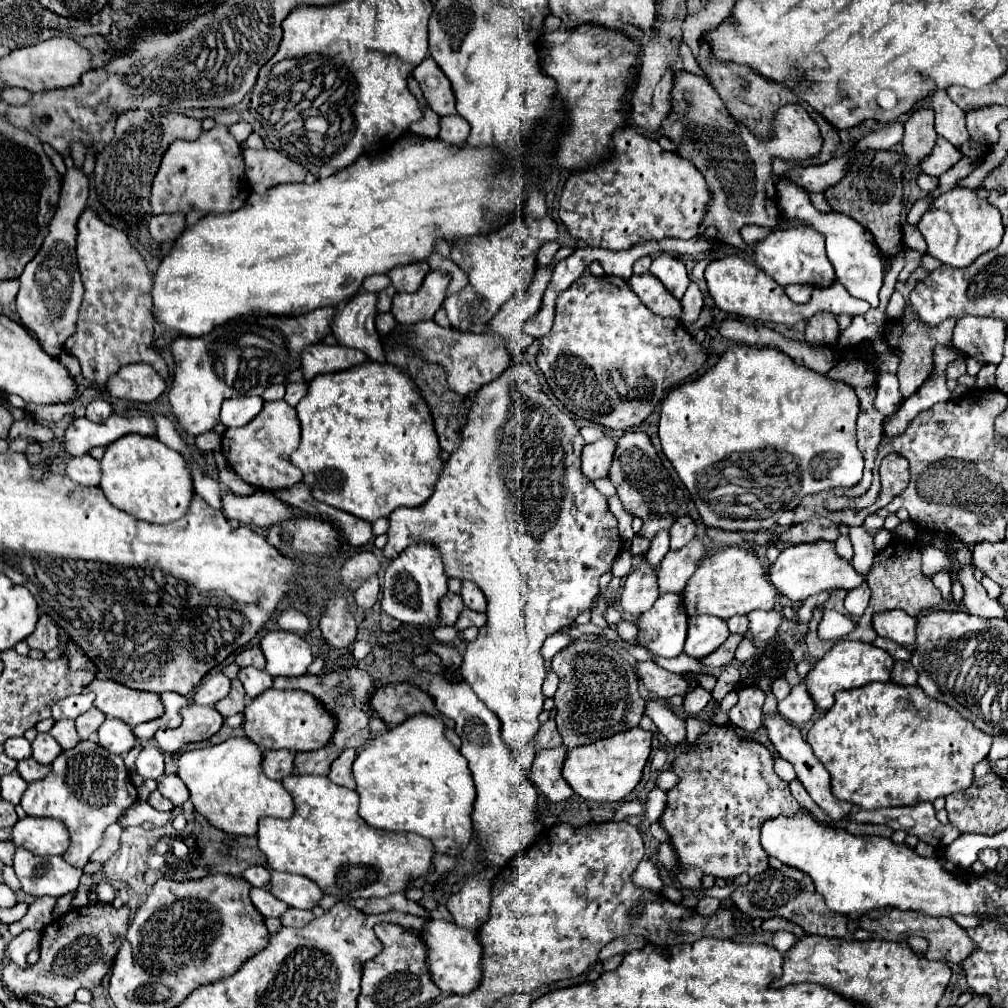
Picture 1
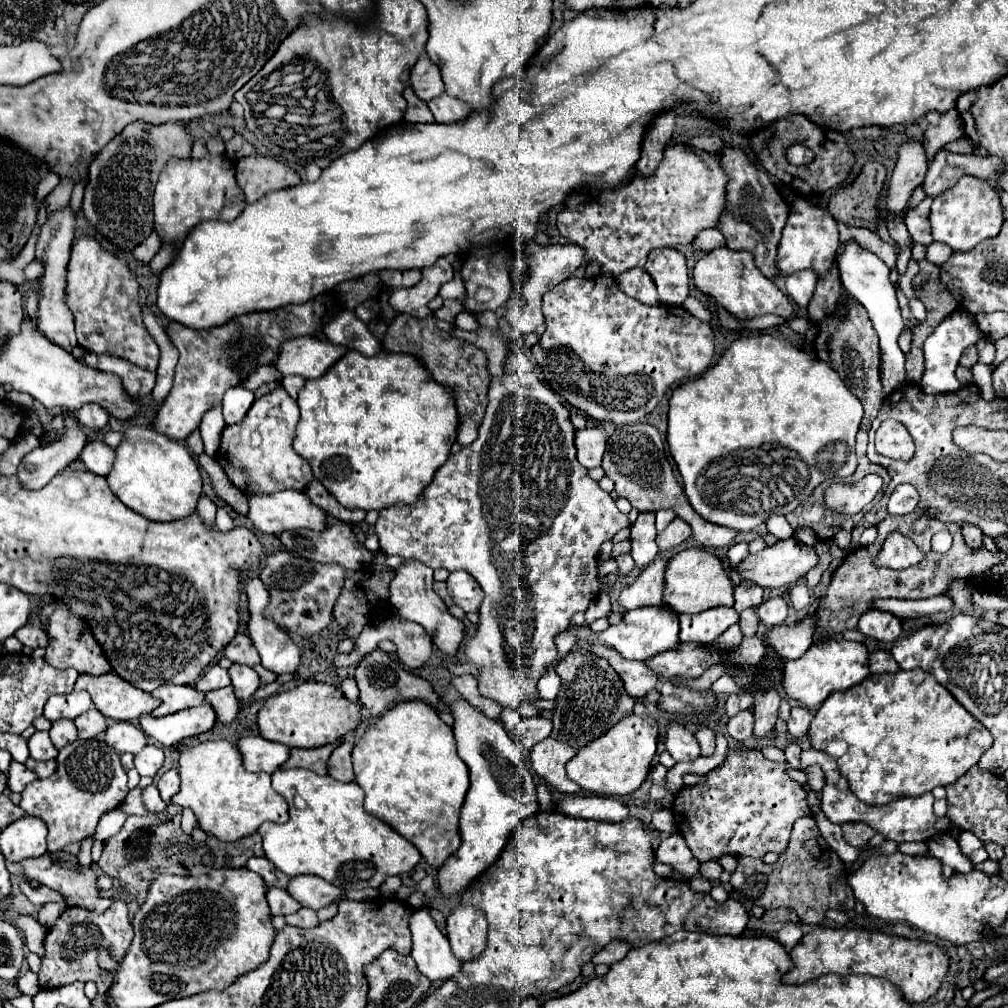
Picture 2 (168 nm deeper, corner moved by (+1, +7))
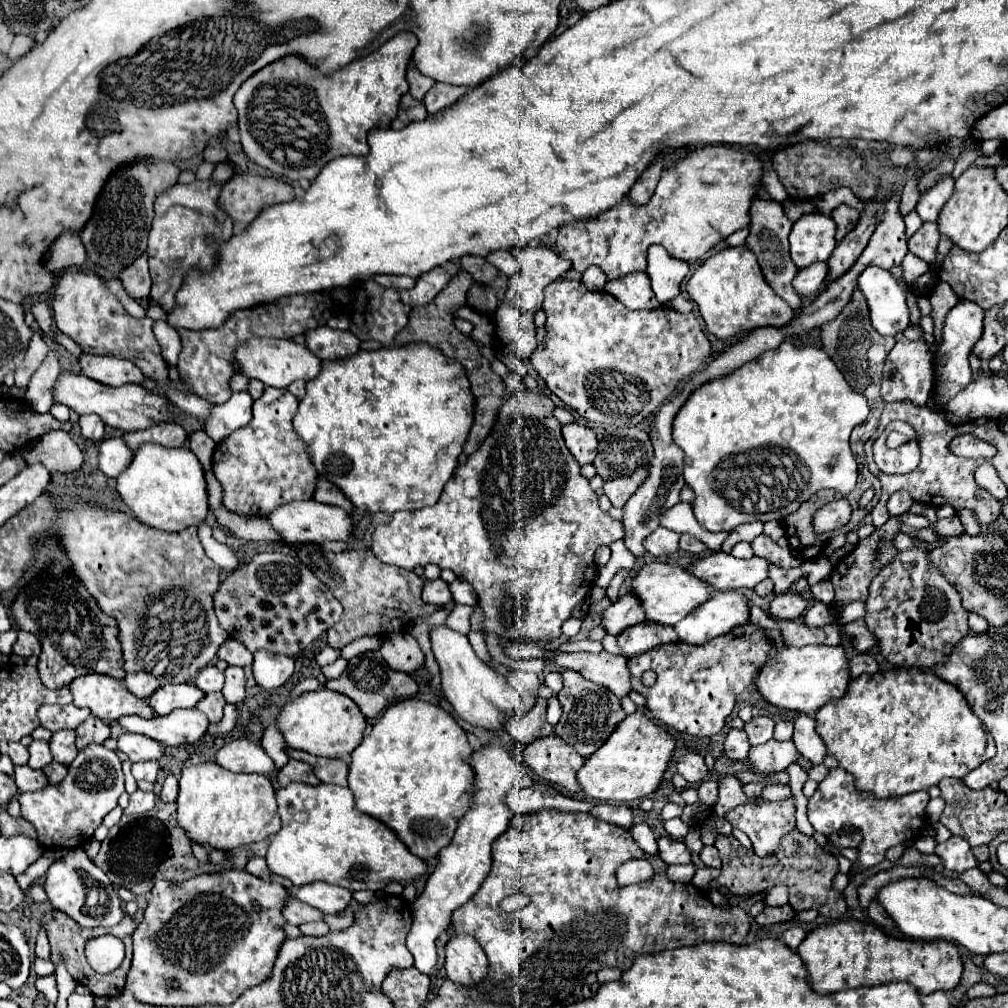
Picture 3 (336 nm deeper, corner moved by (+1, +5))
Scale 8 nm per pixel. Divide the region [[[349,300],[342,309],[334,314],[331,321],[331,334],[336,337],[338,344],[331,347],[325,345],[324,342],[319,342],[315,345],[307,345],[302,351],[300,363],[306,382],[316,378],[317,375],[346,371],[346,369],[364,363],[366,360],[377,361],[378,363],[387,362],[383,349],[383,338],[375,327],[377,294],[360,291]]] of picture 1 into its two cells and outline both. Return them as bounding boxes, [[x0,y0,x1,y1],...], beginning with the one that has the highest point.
[[331,291,386,363],[300,342,368,382]]

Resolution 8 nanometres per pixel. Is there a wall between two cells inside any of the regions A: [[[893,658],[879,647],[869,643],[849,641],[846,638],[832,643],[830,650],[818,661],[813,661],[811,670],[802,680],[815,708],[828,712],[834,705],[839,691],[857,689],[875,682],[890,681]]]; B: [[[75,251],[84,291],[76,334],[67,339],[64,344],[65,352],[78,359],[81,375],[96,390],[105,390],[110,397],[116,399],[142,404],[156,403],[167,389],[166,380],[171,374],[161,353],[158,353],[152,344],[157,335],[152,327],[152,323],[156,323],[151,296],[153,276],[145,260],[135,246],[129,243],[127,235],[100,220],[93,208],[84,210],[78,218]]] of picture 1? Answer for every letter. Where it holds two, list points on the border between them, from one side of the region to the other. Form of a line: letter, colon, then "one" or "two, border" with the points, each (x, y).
A: one
B: two, border (165, 380), (146, 362), (133, 362), (122, 366), (107, 380), (105, 383), (106, 390)

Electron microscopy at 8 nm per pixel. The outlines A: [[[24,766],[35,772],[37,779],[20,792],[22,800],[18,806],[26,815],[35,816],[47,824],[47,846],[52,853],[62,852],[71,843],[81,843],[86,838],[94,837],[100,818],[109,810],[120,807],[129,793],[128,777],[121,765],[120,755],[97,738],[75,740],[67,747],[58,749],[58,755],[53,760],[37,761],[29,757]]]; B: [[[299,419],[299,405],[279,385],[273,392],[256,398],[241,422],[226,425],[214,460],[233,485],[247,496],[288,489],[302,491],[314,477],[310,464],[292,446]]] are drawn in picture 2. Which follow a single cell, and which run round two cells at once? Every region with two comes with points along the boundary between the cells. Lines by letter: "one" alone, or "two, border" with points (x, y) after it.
A: two, border (54, 758), (56, 768), (46, 777), (37, 779)
B: one

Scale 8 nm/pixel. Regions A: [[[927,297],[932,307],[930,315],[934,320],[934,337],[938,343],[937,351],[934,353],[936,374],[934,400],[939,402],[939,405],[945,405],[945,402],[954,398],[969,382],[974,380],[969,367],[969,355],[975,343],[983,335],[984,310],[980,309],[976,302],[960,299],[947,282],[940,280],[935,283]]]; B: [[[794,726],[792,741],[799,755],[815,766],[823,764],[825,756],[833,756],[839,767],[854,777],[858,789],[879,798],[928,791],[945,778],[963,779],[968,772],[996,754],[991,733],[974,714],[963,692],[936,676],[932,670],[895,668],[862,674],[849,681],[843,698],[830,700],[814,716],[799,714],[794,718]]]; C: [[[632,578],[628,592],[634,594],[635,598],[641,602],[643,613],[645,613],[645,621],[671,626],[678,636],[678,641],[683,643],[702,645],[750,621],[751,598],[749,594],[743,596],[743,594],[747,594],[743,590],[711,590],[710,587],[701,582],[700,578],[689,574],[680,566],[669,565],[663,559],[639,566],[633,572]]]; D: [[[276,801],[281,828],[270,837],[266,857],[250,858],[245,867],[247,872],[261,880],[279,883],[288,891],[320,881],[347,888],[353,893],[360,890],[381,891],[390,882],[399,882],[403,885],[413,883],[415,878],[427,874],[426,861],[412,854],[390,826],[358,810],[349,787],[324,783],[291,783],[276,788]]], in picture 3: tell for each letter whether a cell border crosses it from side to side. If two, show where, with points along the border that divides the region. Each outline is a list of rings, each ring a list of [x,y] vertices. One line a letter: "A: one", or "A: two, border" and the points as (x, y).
A: two, border (960, 299), (945, 316), (939, 344)
B: two, border (814, 715), (815, 731), (824, 742), (828, 754)
C: two, border (711, 590), (705, 601), (682, 617), (672, 627)
D: two, border (266, 857), (265, 861), (268, 869), (272, 873), (285, 877), (295, 887)

